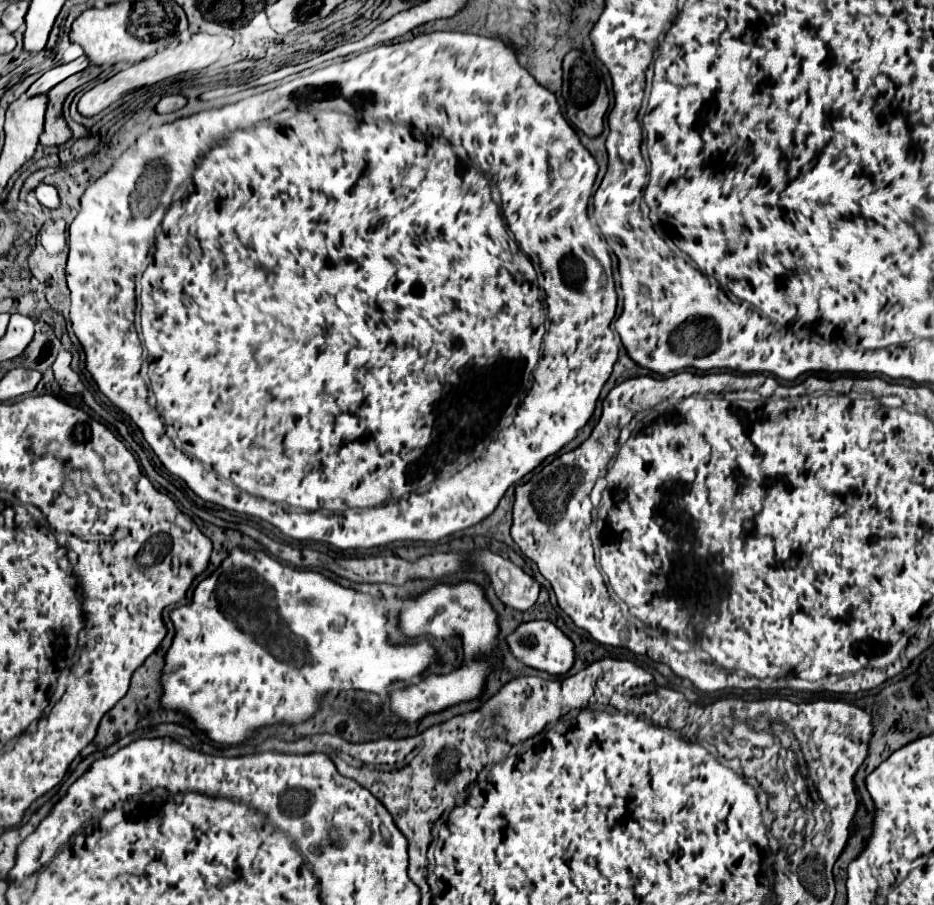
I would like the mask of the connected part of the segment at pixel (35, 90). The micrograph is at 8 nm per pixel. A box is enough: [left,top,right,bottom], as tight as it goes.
[26,56,90,96]

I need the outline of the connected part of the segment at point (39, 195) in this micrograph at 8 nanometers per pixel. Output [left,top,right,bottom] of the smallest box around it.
[34,184,60,210]

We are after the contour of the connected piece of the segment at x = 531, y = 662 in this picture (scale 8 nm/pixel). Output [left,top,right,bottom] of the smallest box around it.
[506,620,574,676]

